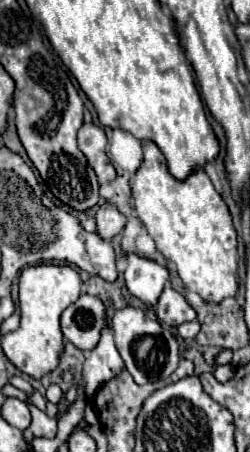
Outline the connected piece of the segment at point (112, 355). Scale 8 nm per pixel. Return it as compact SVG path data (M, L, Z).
M108 326L102 328L100 342L94 350L88 352L88 358L84 362L84 382L86 382L86 396L92 398L94 392L106 384L110 378L114 378L124 368L124 362L114 346L112 330Z

